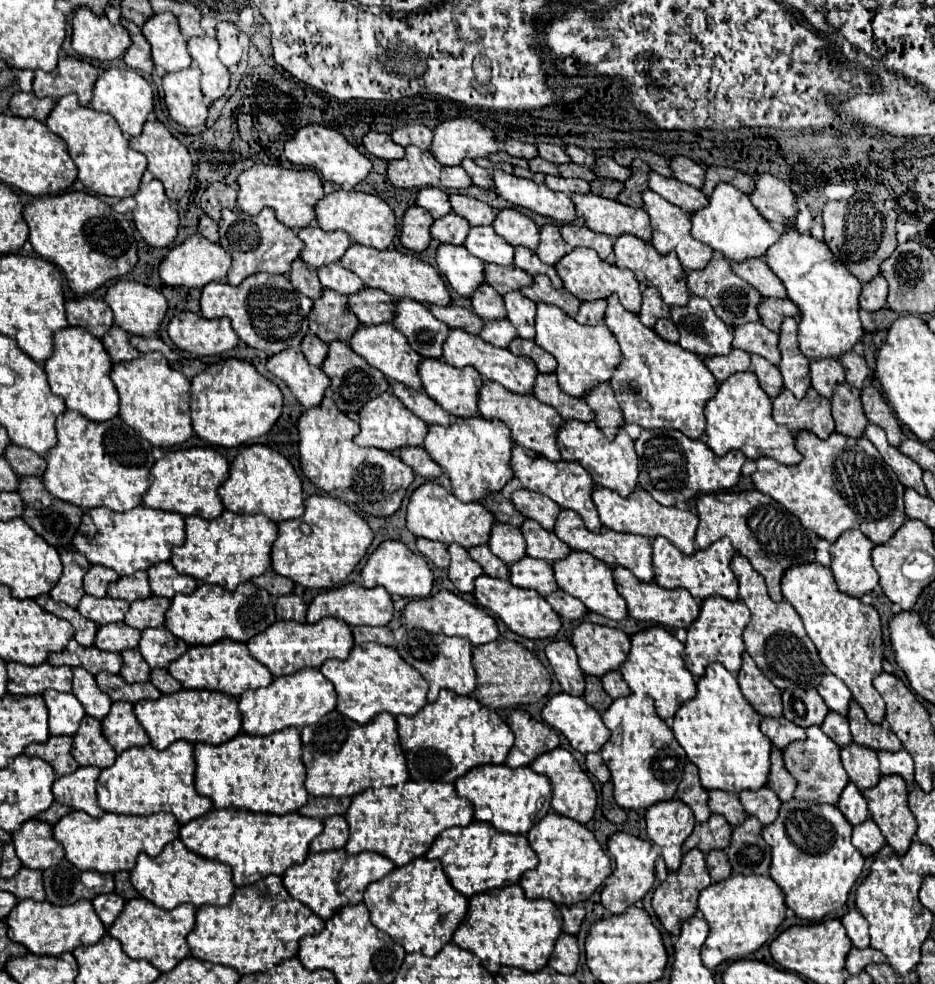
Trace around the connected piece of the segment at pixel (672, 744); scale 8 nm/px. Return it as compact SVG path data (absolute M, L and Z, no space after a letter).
M628 694L616 698L602 714L602 720L611 731L610 739L602 746L602 758L612 774L616 804L628 810L644 810L654 802L674 798L682 780L686 752L676 742L668 724L656 714L650 696Z

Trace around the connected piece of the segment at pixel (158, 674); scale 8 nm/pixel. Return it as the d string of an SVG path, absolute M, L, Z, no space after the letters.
M154 668L150 672L150 682L162 692L162 694L172 694L178 692L182 686L178 684L178 680L174 680L166 668Z

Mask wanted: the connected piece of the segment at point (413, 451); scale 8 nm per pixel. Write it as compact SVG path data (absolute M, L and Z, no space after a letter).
M420 446L400 448L398 456L406 466L410 466L414 470L414 474L420 474L424 478L438 478L442 474L442 468L434 460L430 460L430 456L426 456L424 448L420 448Z

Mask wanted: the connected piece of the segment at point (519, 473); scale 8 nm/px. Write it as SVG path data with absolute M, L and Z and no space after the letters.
M514 446L512 456L510 456L510 470L514 472L514 478L520 480L522 488L540 492L540 494L552 498L554 502L558 502L560 508L570 508L570 510L578 512L590 532L598 532L602 528L602 524L598 520L598 512L590 498L590 494L594 490L594 482L592 482L590 474L580 466L580 462L566 462L566 460L550 462L538 452L532 452L532 456L530 456L526 448Z

